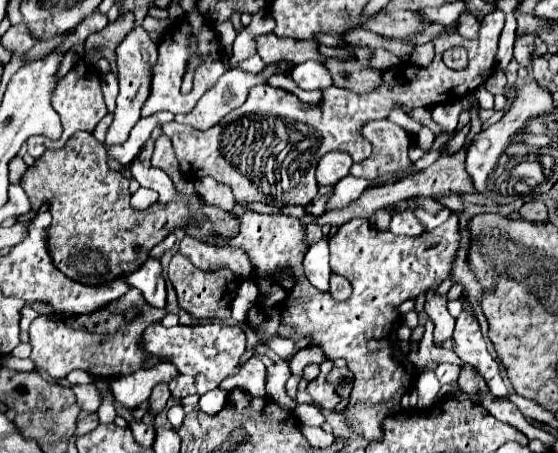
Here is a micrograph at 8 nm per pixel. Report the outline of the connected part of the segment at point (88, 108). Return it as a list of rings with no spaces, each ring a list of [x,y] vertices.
[[[79,60],[73,70],[57,84],[57,90],[53,92],[53,98],[51,98],[51,104],[55,108],[55,112],[59,114],[61,118],[61,124],[63,124],[63,136],[59,140],[51,140],[47,136],[31,136],[27,140],[27,146],[29,146],[29,154],[37,160],[43,156],[45,150],[49,148],[57,148],[57,146],[63,146],[69,136],[77,130],[85,130],[85,132],[91,132],[95,130],[95,126],[99,124],[99,120],[107,114],[107,108],[104,101],[103,94],[101,94],[101,80],[99,80],[99,74],[93,66],[89,66],[87,62]]]

